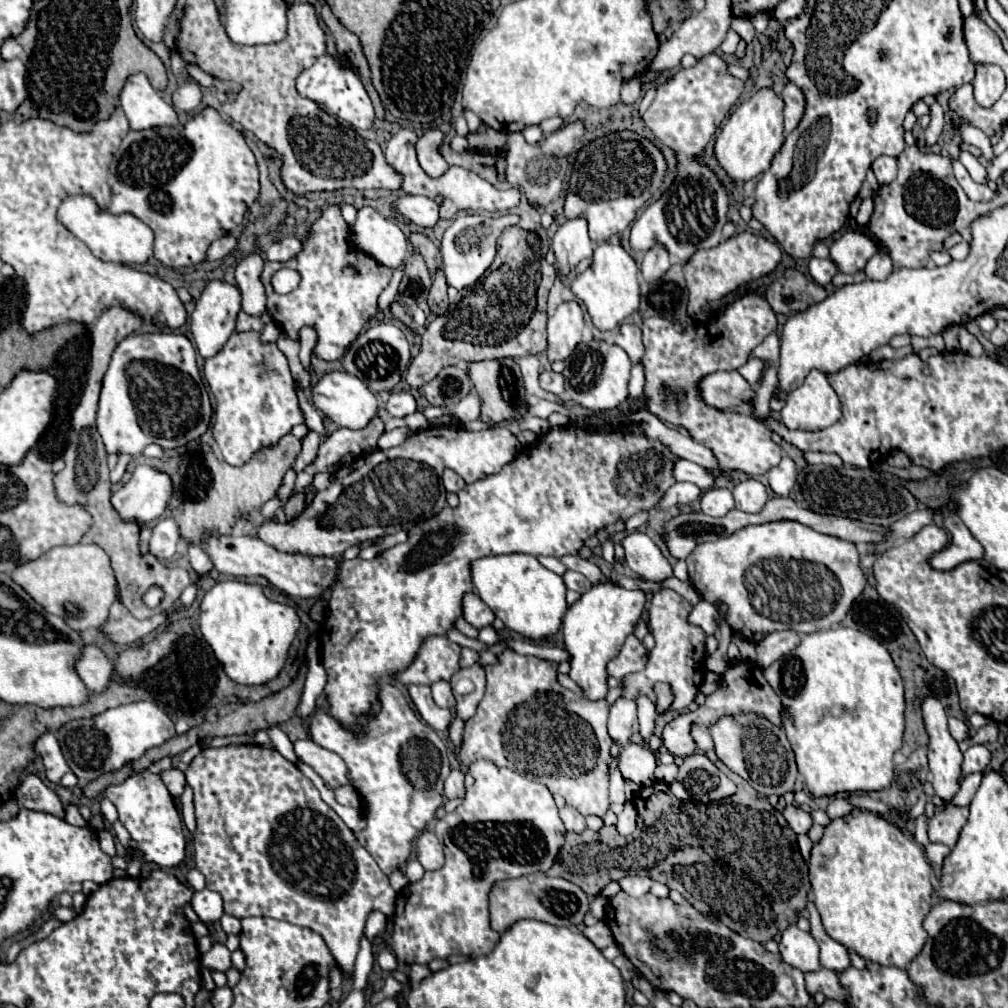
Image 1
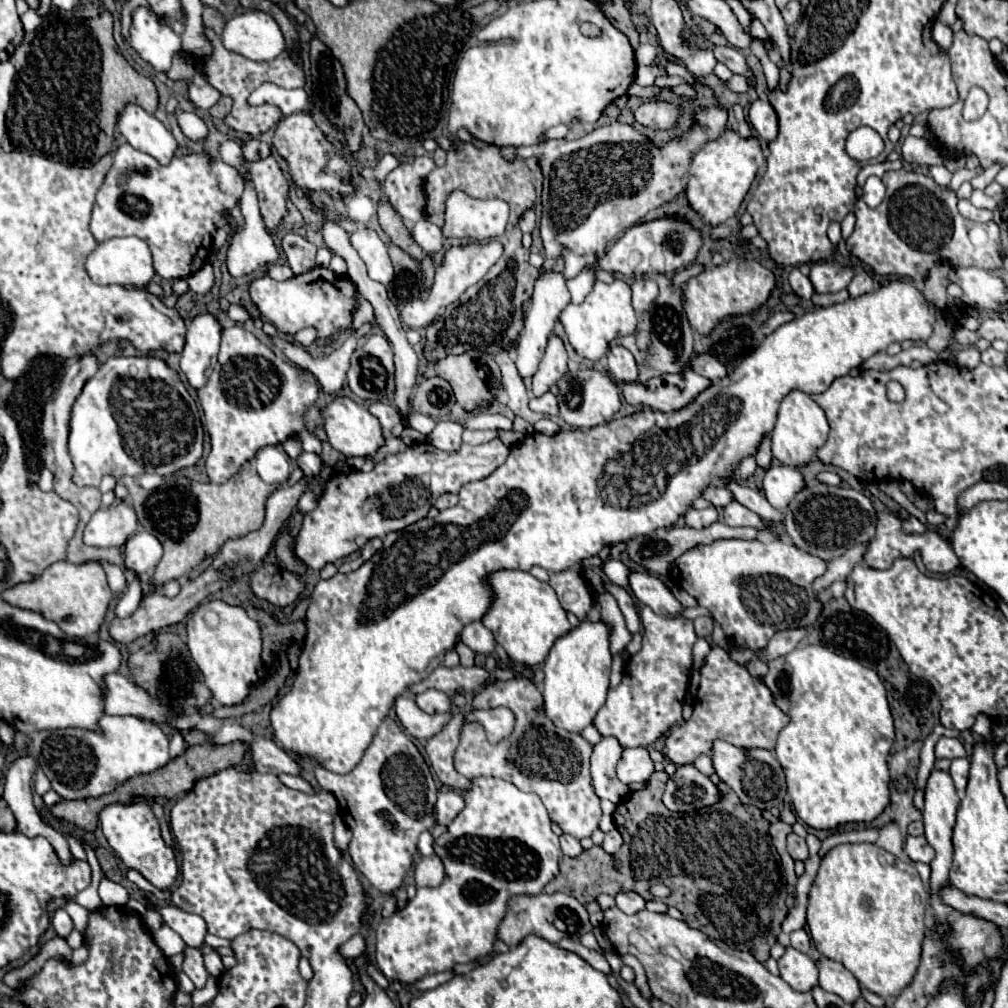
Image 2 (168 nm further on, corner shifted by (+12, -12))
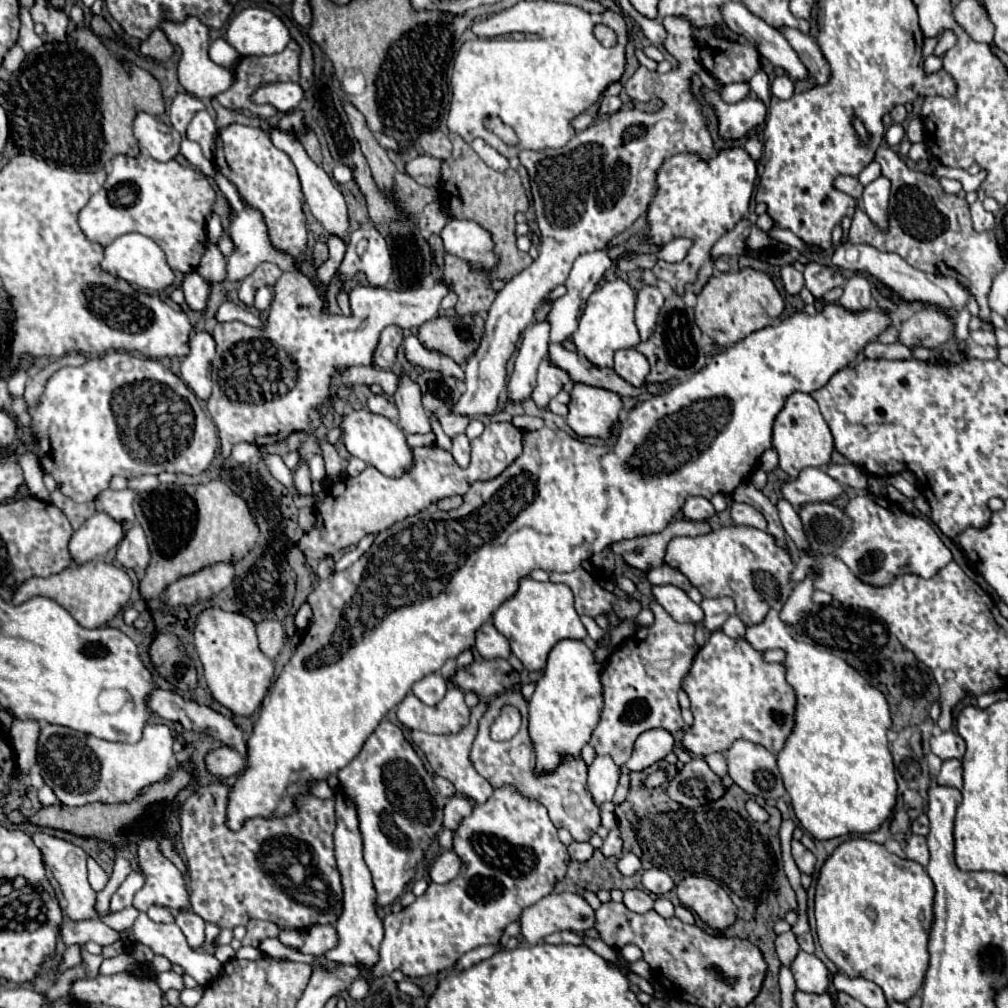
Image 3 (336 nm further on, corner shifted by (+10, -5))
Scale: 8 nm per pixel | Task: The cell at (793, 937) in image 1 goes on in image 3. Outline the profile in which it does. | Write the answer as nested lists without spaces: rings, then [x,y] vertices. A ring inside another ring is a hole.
[[[799,951],[791,965],[791,973],[795,977],[797,989],[805,993],[825,993],[829,991],[829,971],[827,967],[815,957],[805,951]]]

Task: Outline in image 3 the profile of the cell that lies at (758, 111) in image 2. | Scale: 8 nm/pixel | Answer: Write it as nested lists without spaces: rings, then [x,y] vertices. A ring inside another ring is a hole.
[[[705,85],[701,87],[703,99],[713,107],[717,119],[719,119],[719,137],[723,139],[741,139],[747,137],[751,131],[759,127],[759,123],[765,123],[767,107],[759,99],[743,99],[739,103],[723,103],[719,93],[707,89]]]

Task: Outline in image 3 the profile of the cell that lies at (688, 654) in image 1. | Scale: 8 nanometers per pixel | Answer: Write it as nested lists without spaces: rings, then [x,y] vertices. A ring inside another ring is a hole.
[[[651,603],[649,607],[655,613],[653,625],[637,627],[631,637],[623,639],[607,657],[601,671],[603,709],[589,743],[597,755],[611,755],[621,769],[631,757],[635,739],[643,731],[663,727],[675,733],[685,729],[677,693],[681,679],[699,651],[699,645],[693,639],[695,625],[677,623],[659,603]]]

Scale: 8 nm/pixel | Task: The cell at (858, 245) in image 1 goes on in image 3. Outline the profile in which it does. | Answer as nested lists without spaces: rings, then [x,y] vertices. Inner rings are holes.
[[[819,263],[805,265],[803,277],[805,277],[805,287],[811,291],[811,295],[815,299],[821,299],[829,289],[845,283],[845,279],[839,273],[835,273],[831,267],[825,267]]]

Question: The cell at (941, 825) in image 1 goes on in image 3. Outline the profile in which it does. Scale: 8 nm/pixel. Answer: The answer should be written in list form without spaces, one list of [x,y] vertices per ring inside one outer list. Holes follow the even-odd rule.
[[[913,835],[907,841],[905,853],[907,853],[907,859],[911,859],[911,861],[923,865],[923,867],[927,867],[927,863],[929,863],[929,849],[927,849],[927,839],[925,837]]]

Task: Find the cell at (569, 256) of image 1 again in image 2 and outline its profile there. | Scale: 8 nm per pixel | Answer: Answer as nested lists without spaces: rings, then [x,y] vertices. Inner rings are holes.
[[[563,256],[555,258],[553,268],[541,270],[537,282],[535,282],[535,292],[531,298],[531,304],[527,308],[527,318],[525,318],[525,330],[519,338],[519,348],[515,352],[515,364],[519,368],[519,374],[523,378],[529,378],[535,374],[535,368],[545,352],[547,346],[547,336],[553,332],[553,324],[559,318],[559,312],[569,304],[569,292],[565,288],[565,276],[563,276]]]

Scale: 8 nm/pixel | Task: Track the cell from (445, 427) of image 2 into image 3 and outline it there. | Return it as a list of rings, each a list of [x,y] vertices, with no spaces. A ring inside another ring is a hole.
[[[457,435],[455,439],[453,439],[453,449],[451,449],[451,455],[453,455],[453,459],[455,459],[455,463],[459,465],[459,467],[467,467],[469,465],[469,451],[471,451],[471,445],[469,445],[469,439],[465,437],[465,435]]]

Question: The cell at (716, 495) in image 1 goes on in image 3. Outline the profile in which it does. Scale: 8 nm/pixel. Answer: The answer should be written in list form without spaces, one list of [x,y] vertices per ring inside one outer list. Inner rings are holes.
[[[689,497],[683,505],[683,515],[689,521],[707,521],[715,515],[715,507],[705,497]]]

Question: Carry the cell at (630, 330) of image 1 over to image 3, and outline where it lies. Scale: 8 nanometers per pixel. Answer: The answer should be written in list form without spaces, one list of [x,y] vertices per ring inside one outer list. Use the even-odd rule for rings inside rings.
[[[625,349],[621,353],[615,353],[615,373],[631,383],[633,387],[641,387],[645,383],[645,377],[649,373],[649,361],[635,351],[635,349]]]

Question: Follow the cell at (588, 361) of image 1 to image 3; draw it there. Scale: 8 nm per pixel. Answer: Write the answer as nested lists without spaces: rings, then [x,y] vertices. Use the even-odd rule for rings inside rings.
[[[575,385],[569,401],[567,425],[577,437],[609,437],[611,427],[619,421],[621,399],[617,393]]]

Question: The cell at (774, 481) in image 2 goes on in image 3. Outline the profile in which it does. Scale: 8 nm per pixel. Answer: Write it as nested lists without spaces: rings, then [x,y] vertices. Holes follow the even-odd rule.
[[[803,469],[797,481],[783,485],[783,495],[793,507],[813,501],[835,501],[843,493],[843,485],[829,477],[823,469]]]

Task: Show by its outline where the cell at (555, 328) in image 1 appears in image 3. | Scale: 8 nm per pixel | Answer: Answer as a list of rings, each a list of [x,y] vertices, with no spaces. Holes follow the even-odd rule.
[[[543,359],[537,373],[537,387],[533,391],[533,401],[539,409],[547,409],[547,403],[563,389],[565,383],[569,383],[569,375],[555,365],[549,365],[549,359]]]

